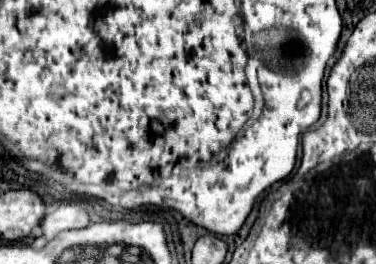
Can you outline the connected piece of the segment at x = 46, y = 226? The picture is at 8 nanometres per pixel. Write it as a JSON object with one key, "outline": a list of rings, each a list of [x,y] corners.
{"outline":[[[62,204],[46,212],[46,216],[40,222],[40,230],[46,240],[52,240],[56,234],[64,230],[84,228],[88,224],[90,224],[90,218],[82,204]]]}

